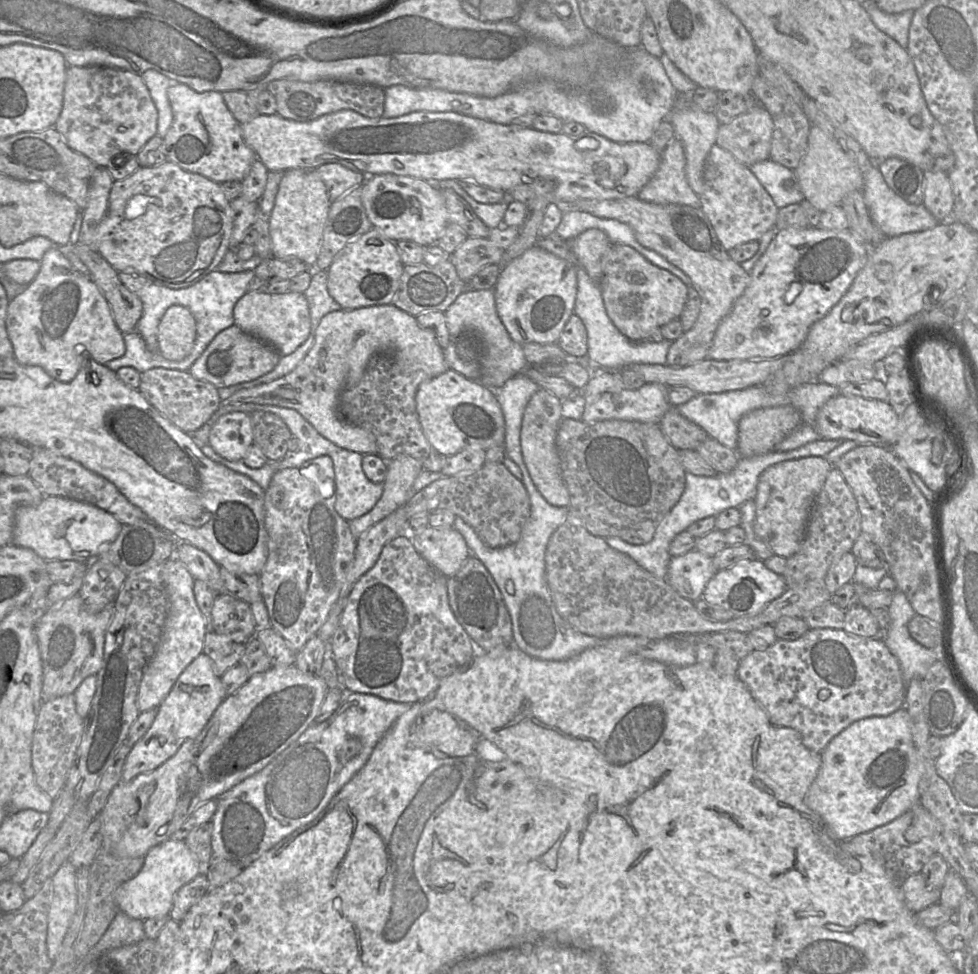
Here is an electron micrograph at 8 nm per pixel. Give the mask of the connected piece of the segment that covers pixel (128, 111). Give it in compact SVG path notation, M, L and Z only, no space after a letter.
M69 66L66 69L63 106L54 128L74 151L88 157L97 167L108 167L125 155L137 155L156 135L157 109L141 76L106 67Z

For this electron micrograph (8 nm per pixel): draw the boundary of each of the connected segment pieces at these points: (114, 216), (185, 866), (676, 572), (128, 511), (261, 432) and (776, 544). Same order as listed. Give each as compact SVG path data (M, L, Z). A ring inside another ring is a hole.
M165 161L157 166L142 167L122 180L116 180L110 190L106 215L100 222L94 235L94 248L104 257L118 272L131 268L134 275L142 275L148 281L171 289L187 288L201 280L207 274L215 271L226 252L230 250L230 237L232 234L232 209L230 200L222 190L221 184L206 178L205 176L186 171L173 162Z
M169 839L151 848L144 857L140 872L118 887L115 892L117 907L129 917L143 921L167 916L172 909L175 893L203 871L184 841Z
M694 549L671 557L666 580L681 597L696 601L716 572L713 557Z
M31 447L31 454L28 476L45 496L69 498L94 505L111 514L122 525L149 521L146 514L131 504L114 484L89 471L78 462L41 447Z
M255 411L249 414L253 442L265 455L268 461L283 459L289 450L289 441L293 439L292 433L285 422L275 414Z
M808 456L776 463L758 478L754 532L774 555L787 559L799 551L806 536L811 506L832 467L825 457Z

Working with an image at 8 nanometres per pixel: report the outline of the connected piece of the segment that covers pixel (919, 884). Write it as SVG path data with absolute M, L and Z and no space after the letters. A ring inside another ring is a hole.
M920 873L903 880L900 890L907 908L913 913L938 903L940 899L940 890L929 886Z

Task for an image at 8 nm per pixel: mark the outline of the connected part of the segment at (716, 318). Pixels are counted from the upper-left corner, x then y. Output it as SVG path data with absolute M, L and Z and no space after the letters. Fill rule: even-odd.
M636 196L581 199L564 208L578 209L597 217L616 219L628 224L643 247L661 255L688 276L700 297L700 312L694 325L671 342L666 366L685 367L707 358L720 322L747 288L750 275L723 249L703 211L686 205L646 202Z

